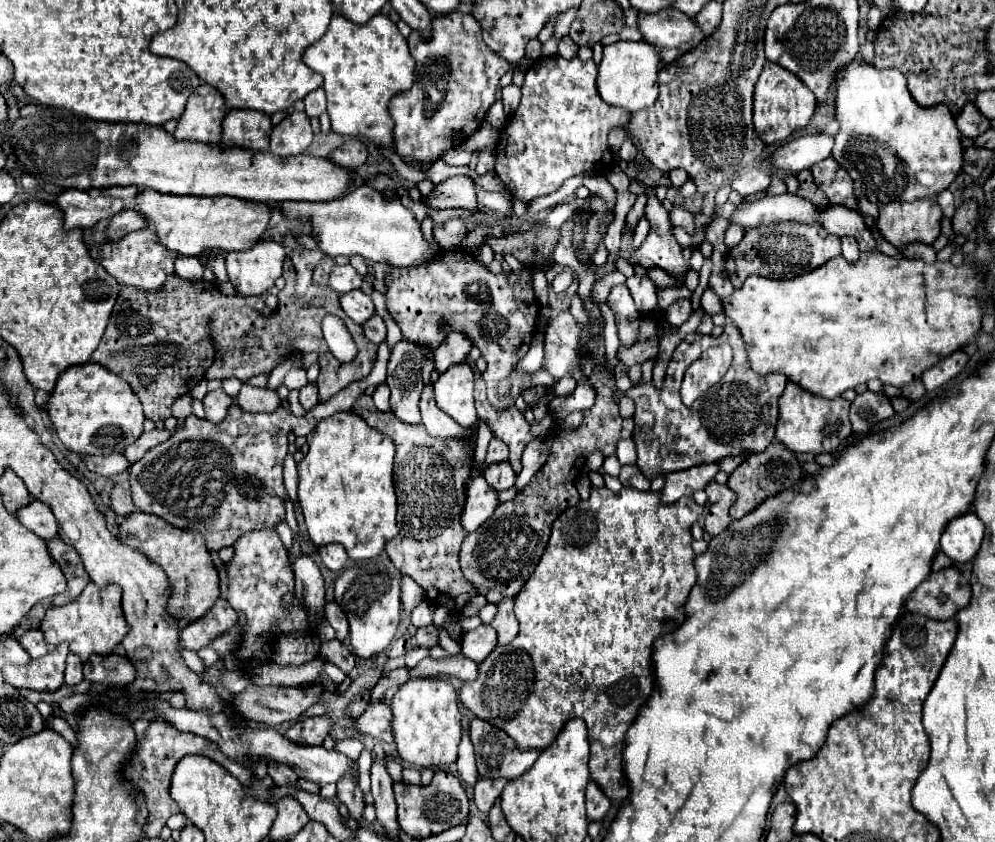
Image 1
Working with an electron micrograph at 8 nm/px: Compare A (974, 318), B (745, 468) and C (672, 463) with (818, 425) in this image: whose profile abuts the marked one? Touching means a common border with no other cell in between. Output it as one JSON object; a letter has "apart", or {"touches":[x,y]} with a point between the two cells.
{"A":{"touches":[812,393]},"B":{"touches":[785,446]},"C":{"touches":[777,410]}}

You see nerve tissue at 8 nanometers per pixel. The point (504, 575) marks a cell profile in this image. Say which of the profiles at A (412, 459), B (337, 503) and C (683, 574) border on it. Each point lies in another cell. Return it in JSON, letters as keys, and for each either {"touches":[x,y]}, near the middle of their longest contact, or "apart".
{"A":{"touches":[460,567]},"B":"apart","C":{"touches":[545,548]}}

